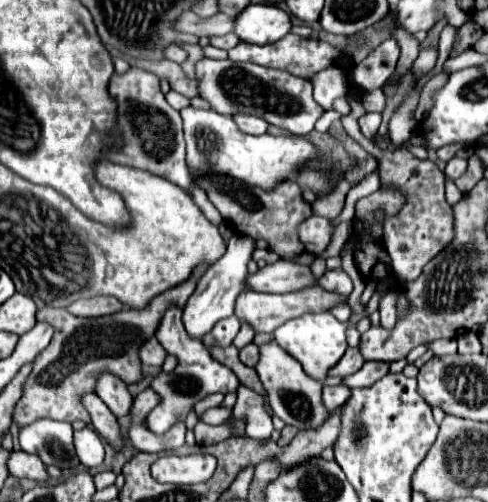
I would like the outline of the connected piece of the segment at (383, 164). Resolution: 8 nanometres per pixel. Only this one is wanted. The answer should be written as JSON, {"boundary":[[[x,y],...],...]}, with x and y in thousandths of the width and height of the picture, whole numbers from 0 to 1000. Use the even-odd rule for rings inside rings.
{"boundary":[[[713,197],[713,205],[717,205],[721,221],[709,233],[701,233],[705,261],[738,293],[746,293],[758,309],[770,313],[775,341],[779,341],[779,376],[803,373],[803,376],[820,380],[832,396],[832,404],[824,408],[824,416],[811,428],[791,428],[787,416],[779,416],[779,420],[787,428],[787,484],[795,492],[795,508],[799,508],[799,524],[811,544],[811,556],[820,564],[840,564],[861,548],[865,532],[926,480],[926,468],[930,468],[926,412],[918,408],[918,400],[910,392],[910,345],[898,337],[893,325],[861,321],[836,297],[795,301],[795,297],[770,293],[758,277],[750,277],[742,269],[742,261],[734,253],[734,237],[750,225],[750,217],[742,213],[742,205],[734,197]]]}

